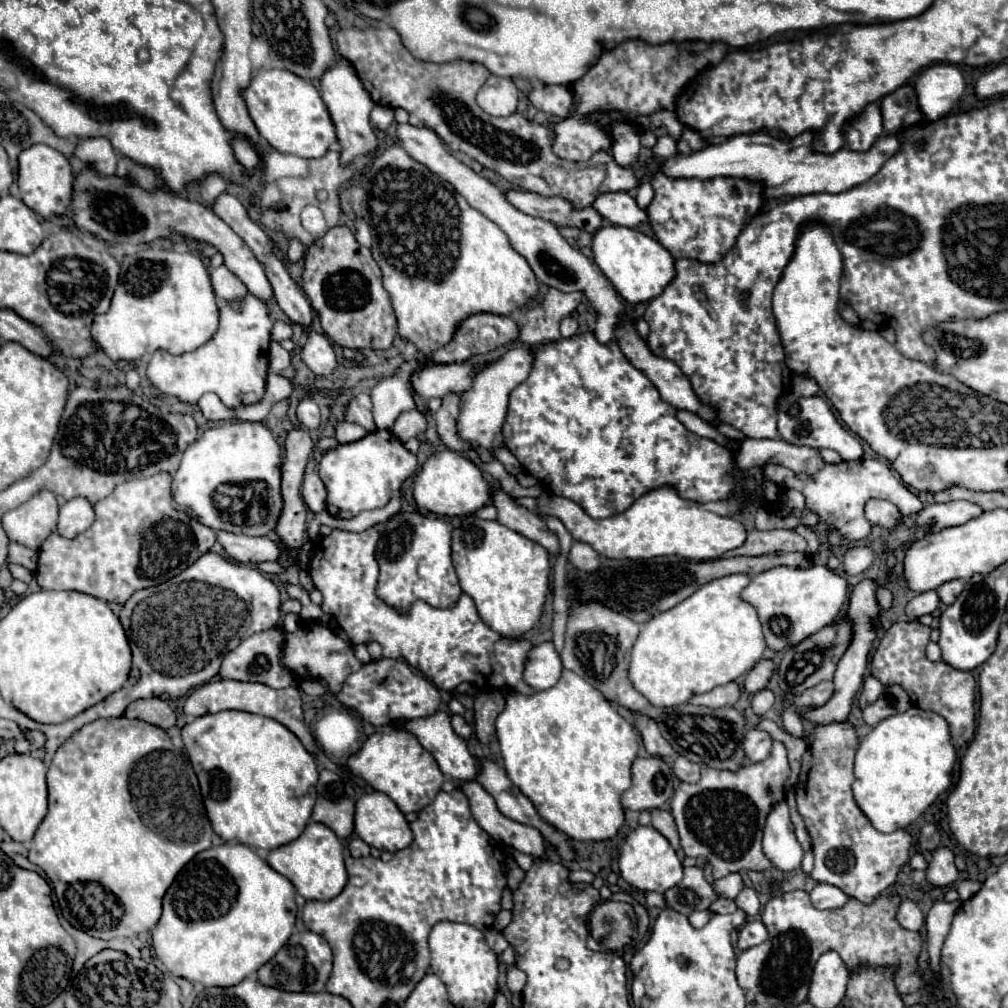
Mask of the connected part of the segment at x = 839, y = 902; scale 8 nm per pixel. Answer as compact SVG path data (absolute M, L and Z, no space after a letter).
M818 883L810 891L810 899L812 899L812 905L816 909L840 909L846 905L848 895L844 895L844 891L840 891L838 887Z

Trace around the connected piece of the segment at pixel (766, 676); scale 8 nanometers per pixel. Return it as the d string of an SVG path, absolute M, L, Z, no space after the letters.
M762 659L762 661L746 675L746 679L744 679L744 689L754 695L756 691L760 691L760 689L764 689L764 687L768 685L768 681L770 681L772 675L774 675L774 671L776 671L776 663L770 661L770 659Z

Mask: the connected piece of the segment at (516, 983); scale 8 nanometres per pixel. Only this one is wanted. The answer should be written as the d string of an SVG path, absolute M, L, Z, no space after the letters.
M512 967L512 969L508 969L508 975L506 975L506 985L508 985L508 989L512 991L512 993L522 993L522 989L524 989L524 983L526 983L526 975L518 969L518 967Z

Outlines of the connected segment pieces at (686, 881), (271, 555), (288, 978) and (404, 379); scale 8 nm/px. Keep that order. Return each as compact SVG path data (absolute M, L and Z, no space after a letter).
M684 867L684 879L664 895L668 907L684 915L710 909L710 905L720 899L720 893L716 893L712 883L706 881L704 867Z
M218 531L218 541L222 543L224 551L240 561L240 563L264 563L264 561L278 561L282 551L278 545L272 545L268 537L246 537L246 535L234 535L228 531Z
M312 931L292 933L288 943L266 963L258 969L260 983L268 987L276 987L282 991L324 991L324 985L332 971L332 949L322 935Z
M416 361L404 363L396 375L378 381L378 385L372 391L372 403L374 403L374 419L378 429L392 429L394 421L406 413L416 409L412 387L410 387L410 375L416 369Z

